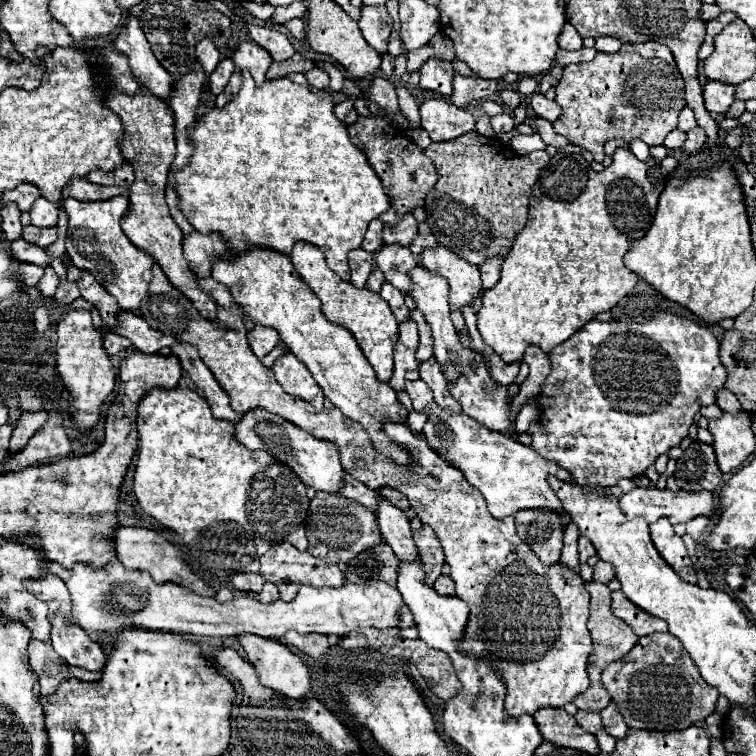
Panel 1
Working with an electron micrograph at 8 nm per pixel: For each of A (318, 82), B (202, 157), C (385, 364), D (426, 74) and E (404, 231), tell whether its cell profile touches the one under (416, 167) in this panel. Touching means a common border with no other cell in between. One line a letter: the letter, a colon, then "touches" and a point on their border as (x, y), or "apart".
A: apart
B: touches (371, 169)
C: apart
D: apart
E: touches (399, 220)

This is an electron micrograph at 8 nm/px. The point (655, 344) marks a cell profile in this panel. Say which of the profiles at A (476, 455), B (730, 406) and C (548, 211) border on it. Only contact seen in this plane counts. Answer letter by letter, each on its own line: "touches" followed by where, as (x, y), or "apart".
A: touches (553, 461)
B: touches (716, 394)
C: touches (571, 335)

